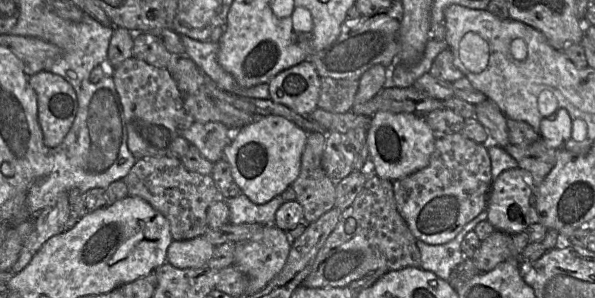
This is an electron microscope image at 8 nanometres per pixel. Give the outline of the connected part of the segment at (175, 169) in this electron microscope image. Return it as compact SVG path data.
M170 155L137 159L123 180L129 195L145 199L168 219L172 237L178 241L204 235L209 205L222 200L210 175L189 171L180 160Z

